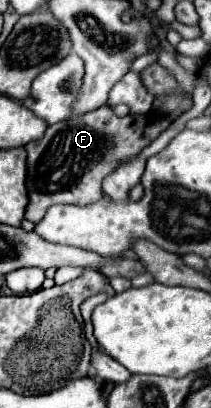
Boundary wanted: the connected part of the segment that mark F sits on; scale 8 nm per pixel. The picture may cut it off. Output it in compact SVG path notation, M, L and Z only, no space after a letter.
M102 106L102 108L96 108L94 112L74 116L74 118L68 118L64 122L48 126L42 140L32 140L26 146L26 150L28 150L28 174L30 174L28 176L30 204L26 208L26 220L30 220L30 222L42 220L42 216L46 214L46 208L50 208L54 204L86 206L86 204L92 204L92 202L98 202L100 198L104 198L102 180L106 176L110 176L110 172L114 168L118 168L118 164L124 164L126 160L132 160L134 156L138 156L162 130L166 130L174 122L176 116L178 116L176 112L172 112L170 118L162 116L158 112L150 112L150 114L128 114L128 116L120 118L110 108Z

